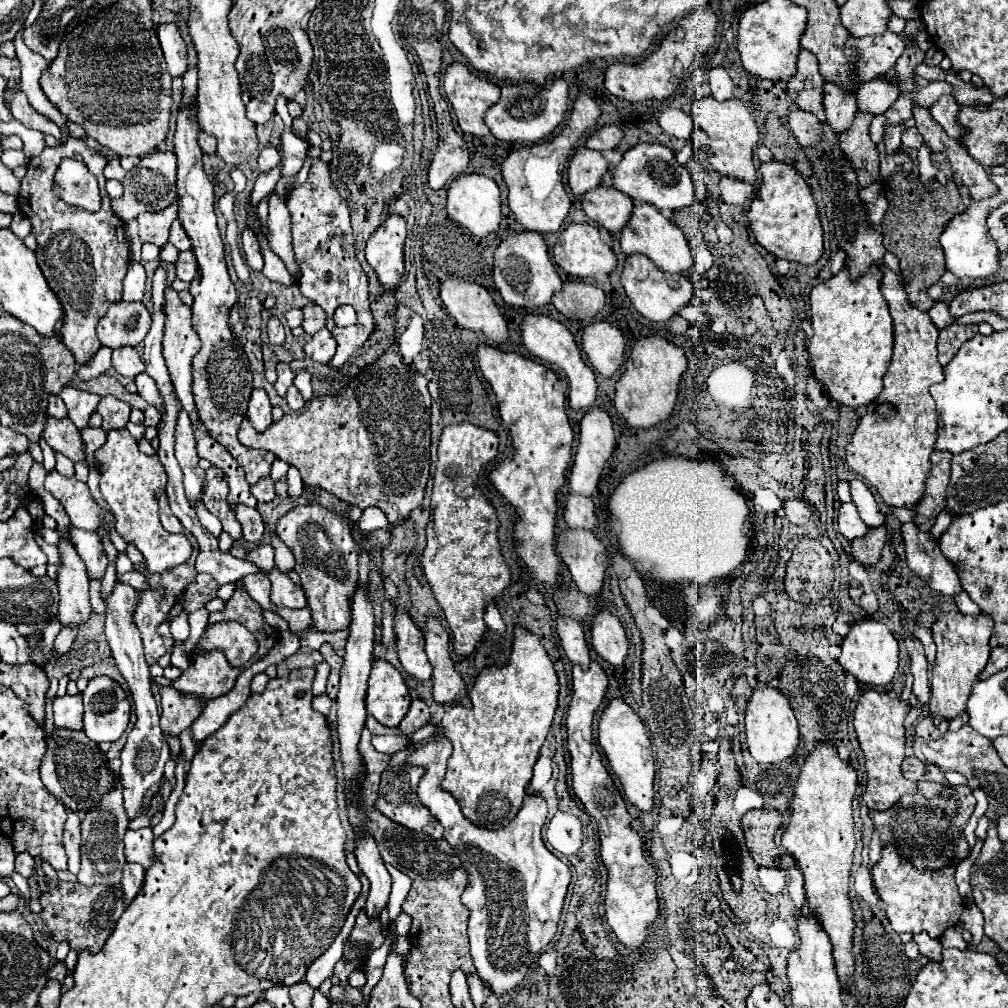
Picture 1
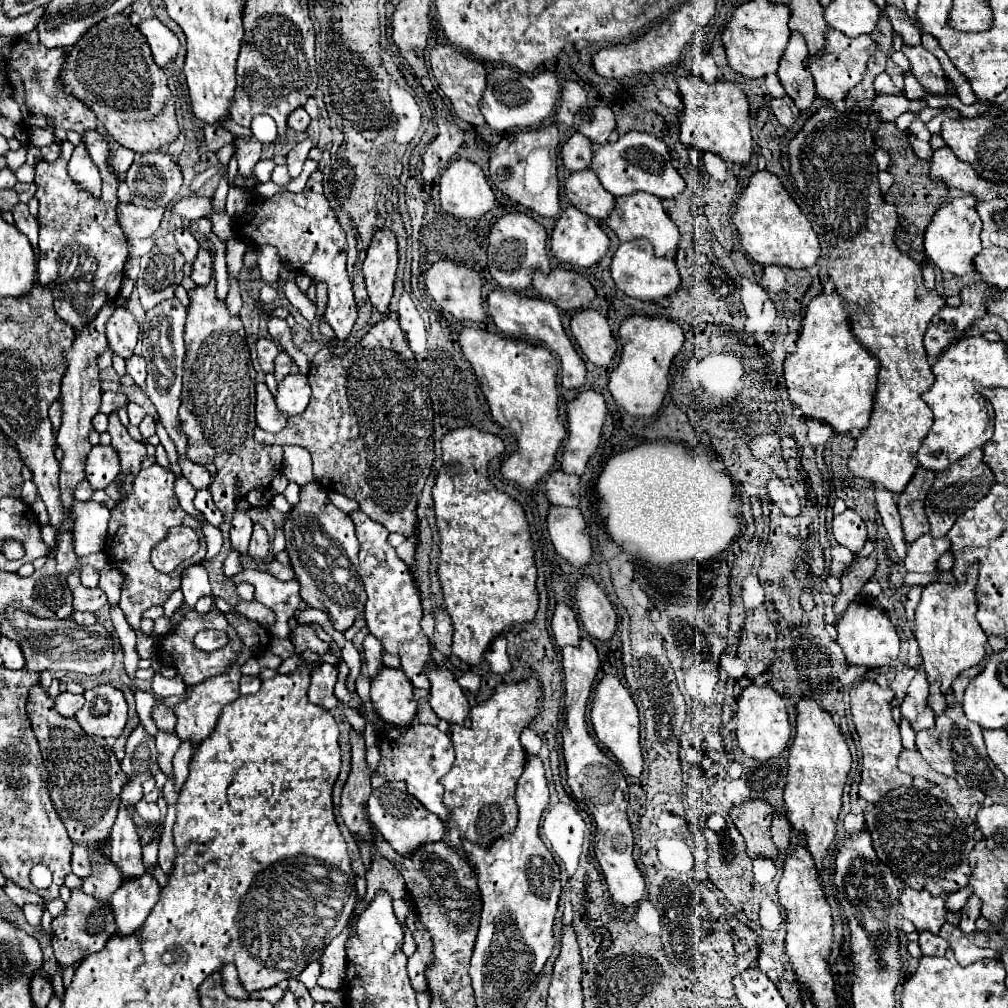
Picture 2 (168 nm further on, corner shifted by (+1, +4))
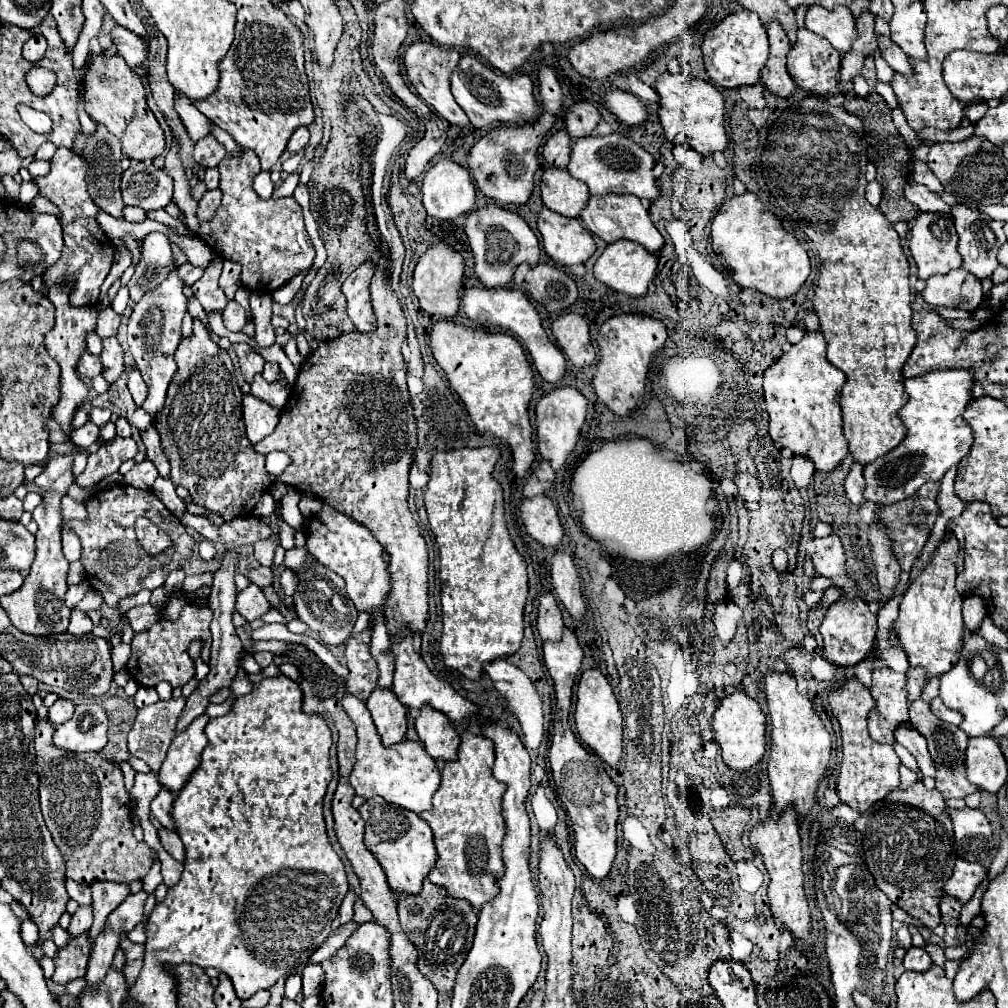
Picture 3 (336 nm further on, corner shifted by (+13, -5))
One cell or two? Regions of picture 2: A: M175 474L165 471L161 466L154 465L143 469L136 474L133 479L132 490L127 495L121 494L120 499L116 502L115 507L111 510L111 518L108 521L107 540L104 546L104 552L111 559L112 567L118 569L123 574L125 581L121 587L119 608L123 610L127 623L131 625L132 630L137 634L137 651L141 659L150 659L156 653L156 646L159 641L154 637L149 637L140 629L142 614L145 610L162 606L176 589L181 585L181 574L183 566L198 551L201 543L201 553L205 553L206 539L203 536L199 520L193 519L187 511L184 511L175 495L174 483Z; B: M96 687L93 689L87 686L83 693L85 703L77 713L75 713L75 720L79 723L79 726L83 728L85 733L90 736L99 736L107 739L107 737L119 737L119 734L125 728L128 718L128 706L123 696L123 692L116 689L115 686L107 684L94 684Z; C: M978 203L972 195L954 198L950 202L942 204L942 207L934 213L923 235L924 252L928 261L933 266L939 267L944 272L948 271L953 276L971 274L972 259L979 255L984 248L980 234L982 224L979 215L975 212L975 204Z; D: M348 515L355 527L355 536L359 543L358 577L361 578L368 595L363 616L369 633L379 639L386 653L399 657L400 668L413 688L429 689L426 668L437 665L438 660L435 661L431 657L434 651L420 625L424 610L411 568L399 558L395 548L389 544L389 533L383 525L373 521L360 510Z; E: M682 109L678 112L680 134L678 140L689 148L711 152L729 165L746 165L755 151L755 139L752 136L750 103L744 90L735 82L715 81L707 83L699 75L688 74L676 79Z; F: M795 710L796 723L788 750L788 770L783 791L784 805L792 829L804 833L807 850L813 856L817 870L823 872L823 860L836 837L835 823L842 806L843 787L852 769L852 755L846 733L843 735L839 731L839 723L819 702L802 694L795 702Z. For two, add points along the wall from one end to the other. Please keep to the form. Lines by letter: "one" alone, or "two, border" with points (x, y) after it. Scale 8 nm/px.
A: two, border (200, 542), (188, 525), (177, 525), (150, 552), (151, 563), (161, 572), (182, 567)
B: one
C: one
D: one
E: one
F: one

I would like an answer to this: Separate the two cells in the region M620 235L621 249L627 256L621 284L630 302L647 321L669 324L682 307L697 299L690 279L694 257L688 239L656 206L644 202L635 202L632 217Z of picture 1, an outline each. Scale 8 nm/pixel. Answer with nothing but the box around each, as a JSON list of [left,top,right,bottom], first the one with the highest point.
[[620,202,694,277],[621,254,697,324]]

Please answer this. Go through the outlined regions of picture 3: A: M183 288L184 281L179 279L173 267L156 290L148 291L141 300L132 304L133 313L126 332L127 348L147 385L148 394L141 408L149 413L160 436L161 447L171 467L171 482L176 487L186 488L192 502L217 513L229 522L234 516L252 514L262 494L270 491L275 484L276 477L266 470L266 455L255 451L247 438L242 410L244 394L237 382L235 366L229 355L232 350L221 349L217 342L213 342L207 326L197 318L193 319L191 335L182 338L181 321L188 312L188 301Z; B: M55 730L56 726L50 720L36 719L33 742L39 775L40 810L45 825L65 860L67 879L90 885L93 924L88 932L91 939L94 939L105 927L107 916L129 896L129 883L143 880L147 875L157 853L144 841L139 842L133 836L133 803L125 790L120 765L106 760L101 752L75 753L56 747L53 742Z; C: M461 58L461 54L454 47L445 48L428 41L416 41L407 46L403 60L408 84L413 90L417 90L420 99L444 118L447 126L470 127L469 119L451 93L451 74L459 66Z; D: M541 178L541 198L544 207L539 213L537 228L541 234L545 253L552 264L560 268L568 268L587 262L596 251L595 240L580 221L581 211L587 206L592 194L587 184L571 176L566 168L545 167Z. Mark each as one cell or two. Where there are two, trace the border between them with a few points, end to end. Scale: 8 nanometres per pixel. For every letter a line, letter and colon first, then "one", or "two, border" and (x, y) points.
A: two, border (182, 338), (173, 354), (176, 368), (167, 387), (162, 410), (153, 424)
B: two, border (128, 884), (115, 880), (99, 879), (90, 885)
C: one
D: two, border (544, 207), (549, 207), (567, 217), (579, 219)

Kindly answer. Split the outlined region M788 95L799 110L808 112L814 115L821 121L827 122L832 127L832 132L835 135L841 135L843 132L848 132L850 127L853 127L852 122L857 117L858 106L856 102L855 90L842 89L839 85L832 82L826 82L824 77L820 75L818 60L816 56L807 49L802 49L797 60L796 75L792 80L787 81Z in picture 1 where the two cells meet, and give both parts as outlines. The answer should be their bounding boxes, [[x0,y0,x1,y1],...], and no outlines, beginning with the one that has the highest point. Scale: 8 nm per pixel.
[[787,49,827,123],[824,82,858,135]]

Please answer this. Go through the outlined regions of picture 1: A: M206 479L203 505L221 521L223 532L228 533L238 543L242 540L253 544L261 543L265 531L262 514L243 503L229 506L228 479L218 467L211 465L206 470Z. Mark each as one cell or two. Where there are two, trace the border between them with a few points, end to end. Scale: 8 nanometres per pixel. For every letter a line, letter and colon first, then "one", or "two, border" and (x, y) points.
A: two, border (231, 506), (230, 510), (240, 526), (243, 539)

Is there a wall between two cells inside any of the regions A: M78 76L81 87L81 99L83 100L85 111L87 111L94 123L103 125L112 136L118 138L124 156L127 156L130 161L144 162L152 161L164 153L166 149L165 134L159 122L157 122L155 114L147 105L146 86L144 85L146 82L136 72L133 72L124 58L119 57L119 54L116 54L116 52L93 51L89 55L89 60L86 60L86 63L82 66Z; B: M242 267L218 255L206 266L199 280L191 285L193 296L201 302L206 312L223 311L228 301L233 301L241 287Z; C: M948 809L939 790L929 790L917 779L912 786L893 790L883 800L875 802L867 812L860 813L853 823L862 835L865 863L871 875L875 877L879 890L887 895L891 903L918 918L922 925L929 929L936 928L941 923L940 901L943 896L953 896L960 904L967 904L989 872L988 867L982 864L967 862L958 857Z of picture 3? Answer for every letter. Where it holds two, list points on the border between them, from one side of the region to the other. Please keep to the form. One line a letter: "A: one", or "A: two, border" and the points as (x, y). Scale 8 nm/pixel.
A: one
B: two, border (224, 260), (219, 279), (216, 283), (228, 300)
C: two, border (959, 858), (954, 862), (952, 872), (943, 885), (943, 890), (946, 894)

